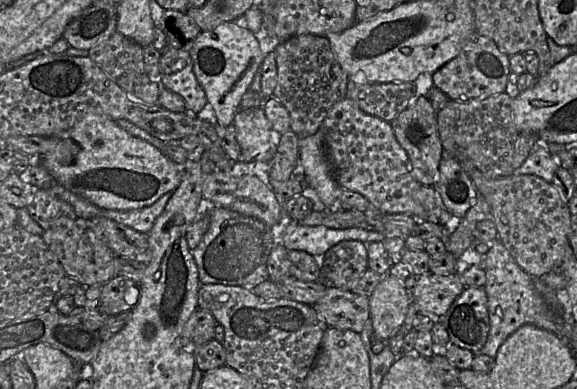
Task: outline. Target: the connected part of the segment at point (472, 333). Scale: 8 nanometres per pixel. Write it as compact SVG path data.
M465 287L447 313L437 320L444 324L451 343L480 354L490 330L484 287Z

